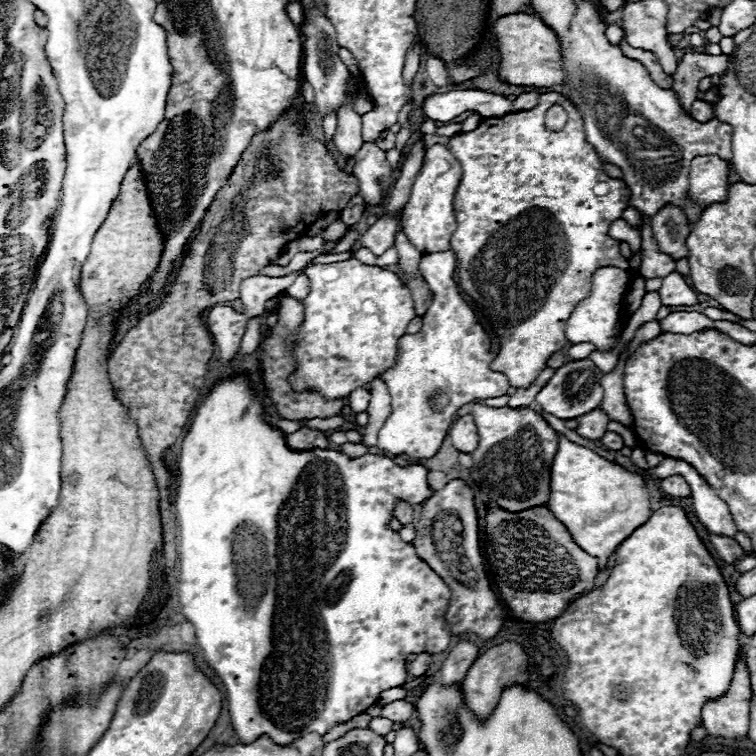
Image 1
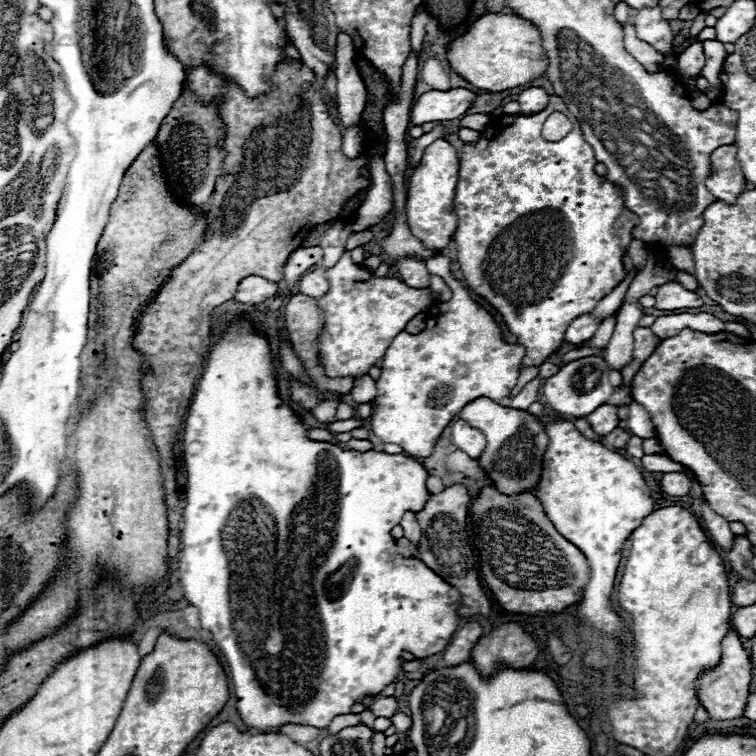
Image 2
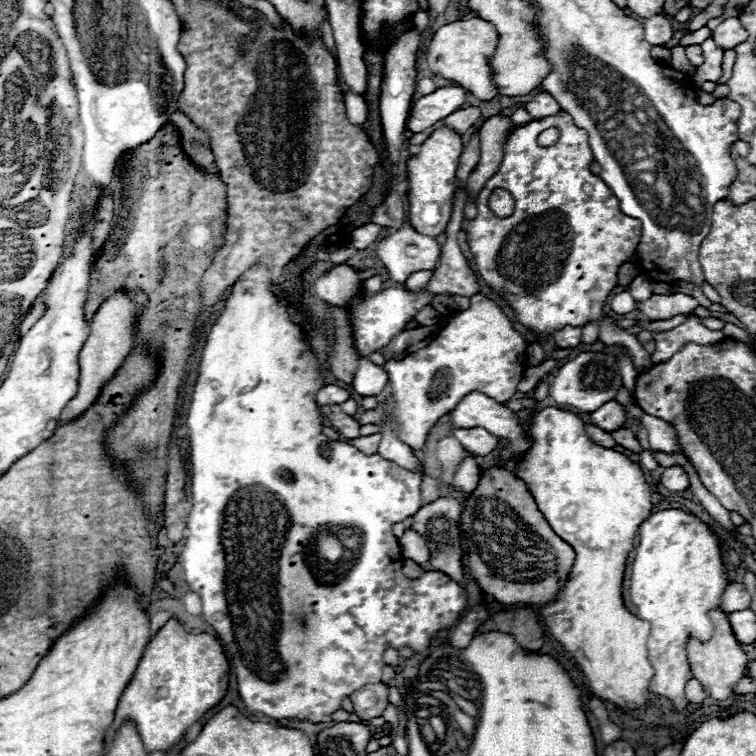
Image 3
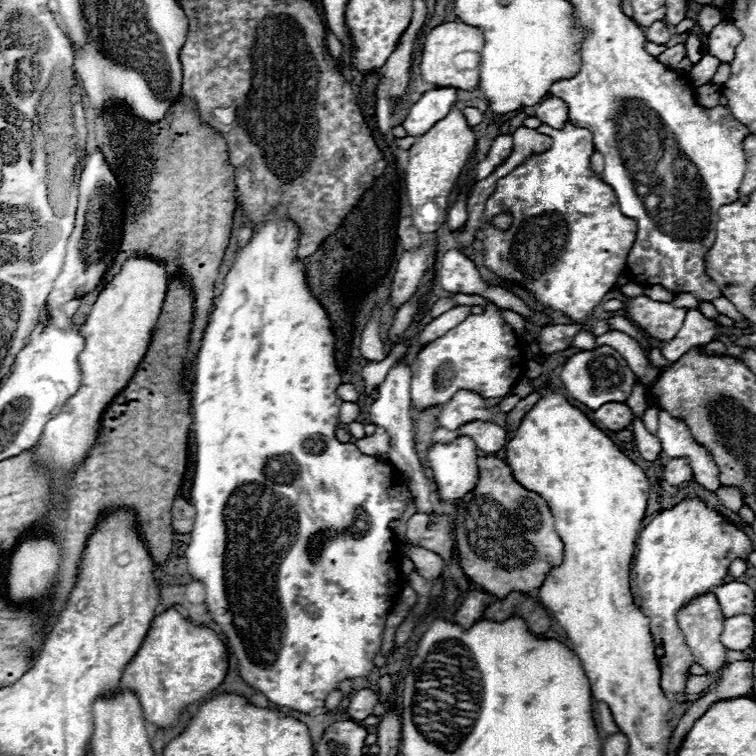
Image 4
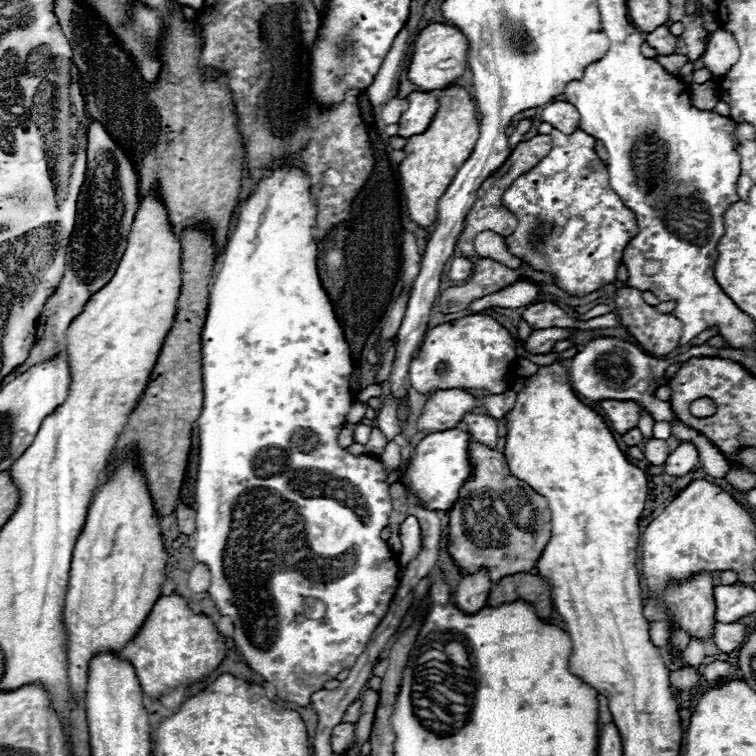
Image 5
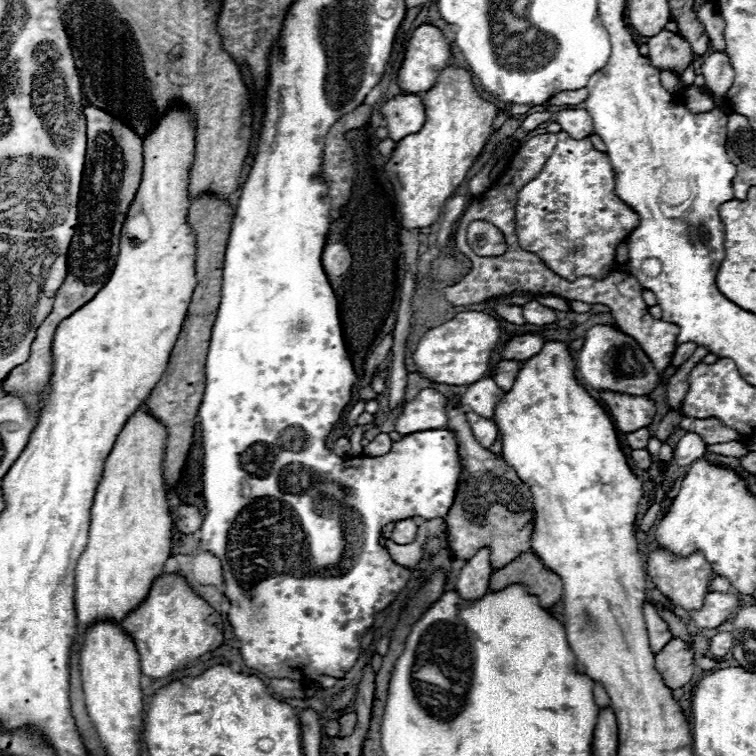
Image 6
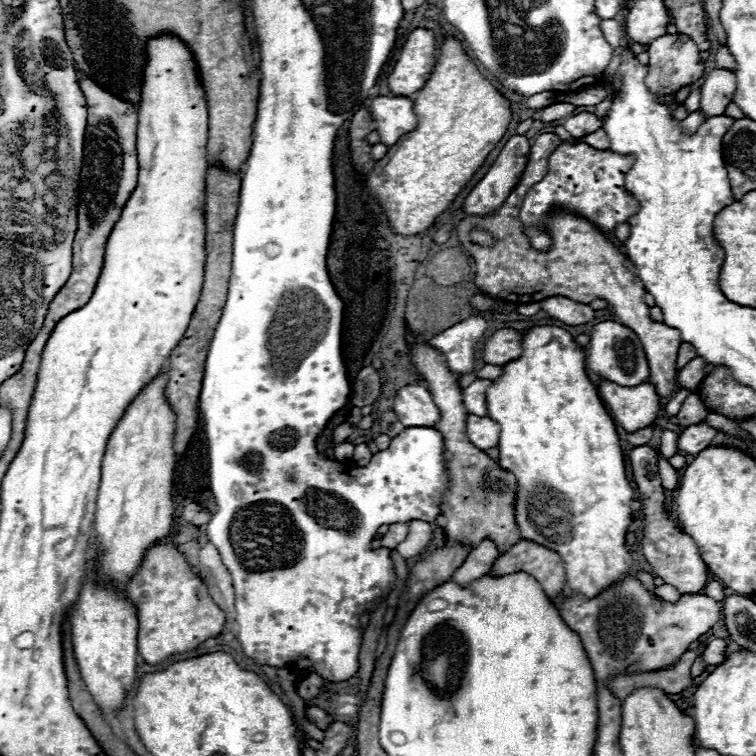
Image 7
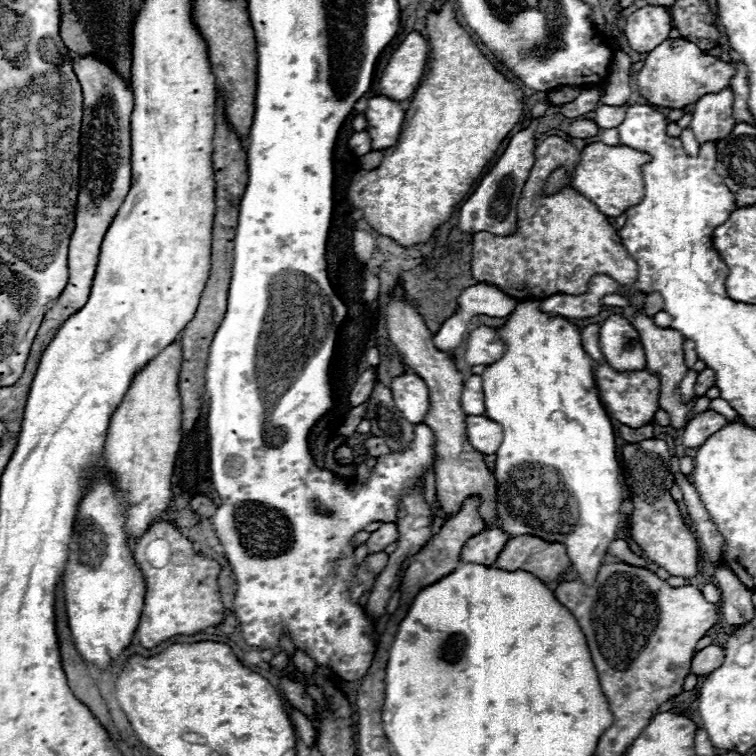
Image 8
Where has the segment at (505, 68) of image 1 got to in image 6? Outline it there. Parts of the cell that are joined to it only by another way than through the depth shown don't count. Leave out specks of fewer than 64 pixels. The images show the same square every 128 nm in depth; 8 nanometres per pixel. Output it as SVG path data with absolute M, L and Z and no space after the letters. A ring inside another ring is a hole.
M424 24L414 30L408 42L404 62L398 72L398 84L404 92L410 94L430 90L436 84L440 72L448 64L450 64L448 40L444 38L440 28Z

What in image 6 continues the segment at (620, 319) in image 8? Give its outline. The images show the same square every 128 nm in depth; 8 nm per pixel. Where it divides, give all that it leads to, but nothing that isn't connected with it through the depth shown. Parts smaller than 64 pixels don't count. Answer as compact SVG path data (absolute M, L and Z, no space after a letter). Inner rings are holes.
M598 324L588 330L584 338L584 346L576 358L576 376L582 384L594 390L610 390L610 374L612 374L612 390L634 396L648 396L660 384L660 376L652 364L652 360L642 352L638 342L624 332Z

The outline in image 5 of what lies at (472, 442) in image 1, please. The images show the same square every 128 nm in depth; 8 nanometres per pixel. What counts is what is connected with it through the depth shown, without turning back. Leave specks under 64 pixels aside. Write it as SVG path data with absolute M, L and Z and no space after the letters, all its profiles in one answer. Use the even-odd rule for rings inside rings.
M468 414L462 420L466 432L472 436L474 442L480 442L492 450L496 450L498 442L498 424L490 416L480 416L480 414Z

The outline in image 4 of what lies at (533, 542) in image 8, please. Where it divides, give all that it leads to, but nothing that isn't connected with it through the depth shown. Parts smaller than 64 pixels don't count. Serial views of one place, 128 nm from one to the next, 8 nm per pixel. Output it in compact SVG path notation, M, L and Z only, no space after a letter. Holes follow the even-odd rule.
M510 592L506 598L490 604L482 618L504 622L506 618L512 618L512 616L522 618L532 636L542 636L550 628L548 610L536 598L530 598L520 592Z

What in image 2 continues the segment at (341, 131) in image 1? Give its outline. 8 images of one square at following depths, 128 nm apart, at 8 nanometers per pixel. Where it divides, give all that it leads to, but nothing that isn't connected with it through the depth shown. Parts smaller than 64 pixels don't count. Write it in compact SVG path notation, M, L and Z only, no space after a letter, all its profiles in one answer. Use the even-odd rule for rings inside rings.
M338 34L336 40L336 80L338 80L338 122L344 128L356 126L366 108L366 86L354 64L350 36Z

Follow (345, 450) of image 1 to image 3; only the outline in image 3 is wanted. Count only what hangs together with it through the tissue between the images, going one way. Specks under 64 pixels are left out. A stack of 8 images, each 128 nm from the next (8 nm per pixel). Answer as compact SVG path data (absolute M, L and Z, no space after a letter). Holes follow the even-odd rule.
M372 434L372 436L360 436L354 440L348 440L354 448L358 448L364 454L376 454L378 452L378 444L380 444L380 434Z

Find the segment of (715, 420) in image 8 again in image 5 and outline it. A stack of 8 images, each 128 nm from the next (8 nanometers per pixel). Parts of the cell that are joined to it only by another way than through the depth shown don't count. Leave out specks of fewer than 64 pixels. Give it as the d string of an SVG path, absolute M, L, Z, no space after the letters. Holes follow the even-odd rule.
M682 442L664 462L664 472L676 478L686 476L698 464L698 450L690 442Z

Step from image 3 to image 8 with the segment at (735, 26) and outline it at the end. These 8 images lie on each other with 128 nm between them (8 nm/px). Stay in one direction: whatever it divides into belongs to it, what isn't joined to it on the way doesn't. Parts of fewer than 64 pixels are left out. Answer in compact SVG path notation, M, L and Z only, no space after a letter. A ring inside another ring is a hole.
M724 88L720 92L704 94L696 102L690 126L700 144L706 140L722 140L732 132L736 124L736 120L732 118L732 100L732 88Z

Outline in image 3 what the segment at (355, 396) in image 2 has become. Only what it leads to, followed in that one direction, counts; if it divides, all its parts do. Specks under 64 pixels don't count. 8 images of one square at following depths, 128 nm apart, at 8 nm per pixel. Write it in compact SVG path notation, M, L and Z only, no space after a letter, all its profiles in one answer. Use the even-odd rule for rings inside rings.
M360 358L360 366L358 366L354 382L352 382L354 392L358 396L362 396L362 398L378 396L384 390L386 382L388 382L388 378L386 378L386 372L382 370L382 366L376 366L370 360Z

